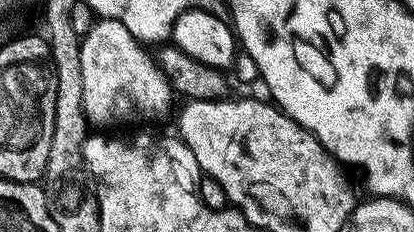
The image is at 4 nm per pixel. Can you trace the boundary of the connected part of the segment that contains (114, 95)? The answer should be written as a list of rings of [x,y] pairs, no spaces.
[[[99,18],[87,35],[81,36],[80,77],[84,77],[84,113],[87,124],[94,123],[98,129],[110,129],[117,123],[150,123],[162,119],[170,111],[170,102],[176,99],[176,92],[170,86],[159,60],[149,55],[147,48],[138,42],[120,21]]]

